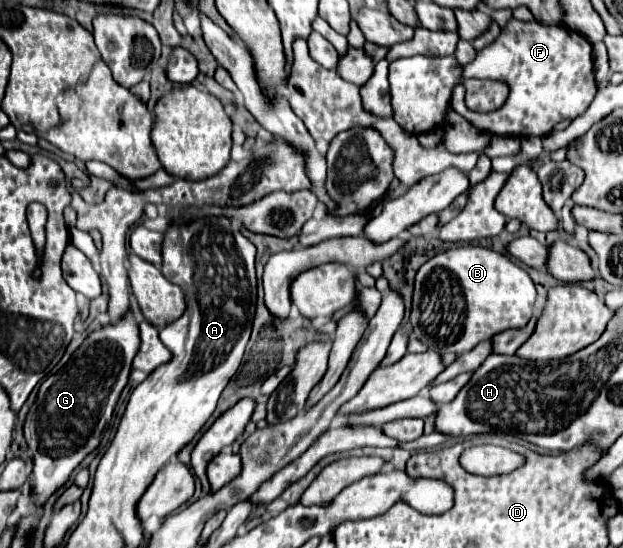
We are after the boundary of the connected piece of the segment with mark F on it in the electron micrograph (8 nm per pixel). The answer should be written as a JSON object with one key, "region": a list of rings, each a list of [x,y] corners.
{"region":[[[514,17],[508,21],[508,25],[502,29],[502,33],[492,45],[478,51],[476,59],[462,67],[462,79],[472,79],[472,77],[504,81],[510,89],[506,103],[500,109],[490,111],[490,113],[472,111],[464,103],[464,85],[456,83],[452,91],[452,109],[460,113],[466,121],[470,121],[474,127],[478,127],[480,131],[502,135],[502,137],[530,137],[530,135],[544,137],[562,119],[576,119],[578,115],[582,115],[598,91],[596,81],[594,81],[592,45],[582,35],[578,35],[576,31],[570,31],[566,25],[544,25],[538,21],[518,21]]]}

